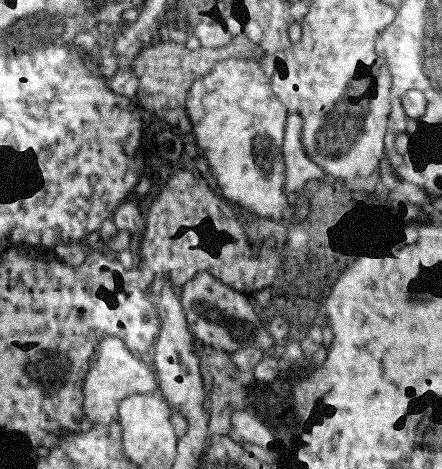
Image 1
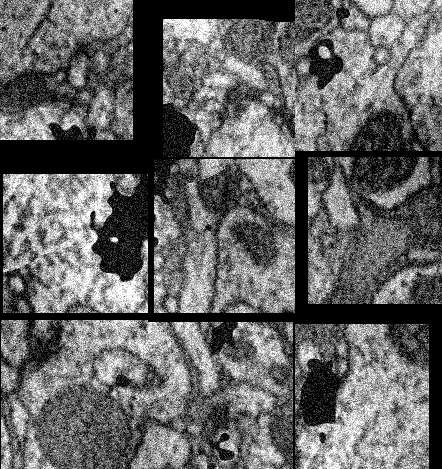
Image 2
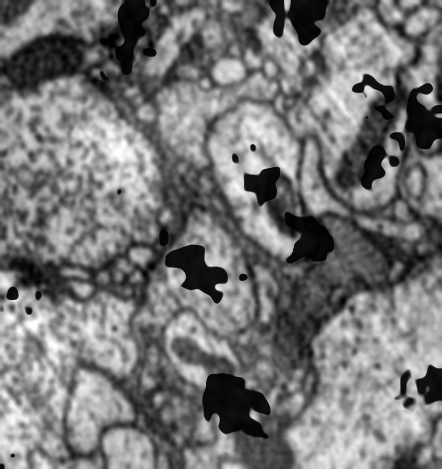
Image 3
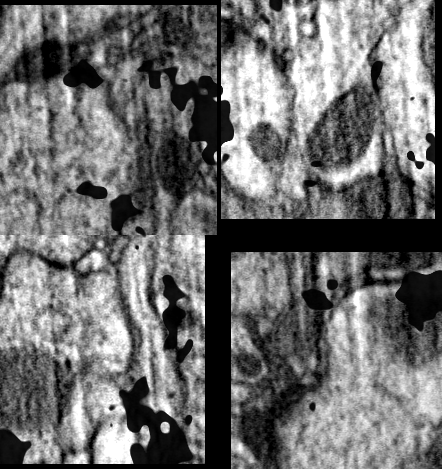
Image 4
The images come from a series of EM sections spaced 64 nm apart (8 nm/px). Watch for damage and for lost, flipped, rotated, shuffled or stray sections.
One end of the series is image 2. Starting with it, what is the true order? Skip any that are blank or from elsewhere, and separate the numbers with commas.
2, 4, 1, 3

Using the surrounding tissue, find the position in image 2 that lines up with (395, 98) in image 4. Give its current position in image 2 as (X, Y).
(426, 115)

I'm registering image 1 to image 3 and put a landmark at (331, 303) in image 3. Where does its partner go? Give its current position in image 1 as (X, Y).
(348, 264)

